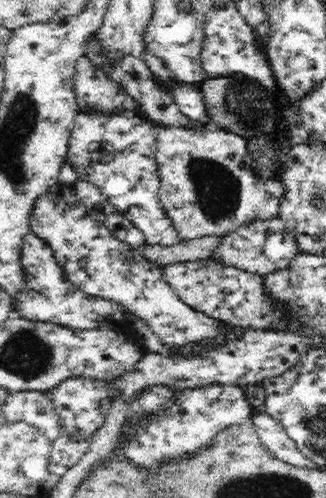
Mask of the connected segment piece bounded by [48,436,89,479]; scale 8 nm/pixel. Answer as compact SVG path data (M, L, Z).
M60 436L58 440L52 443L48 471L56 479L61 477L82 458L84 452L88 450L88 446L88 442L78 443L76 441L68 441L66 437Z

